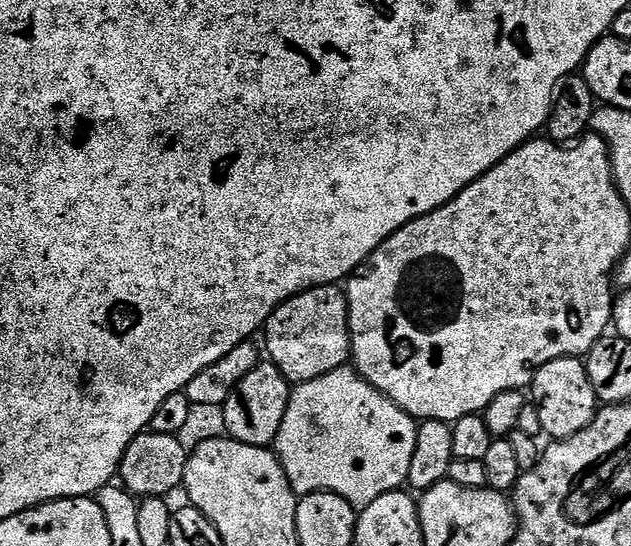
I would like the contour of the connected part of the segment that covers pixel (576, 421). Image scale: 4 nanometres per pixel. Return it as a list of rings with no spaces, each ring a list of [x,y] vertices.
[[[579,357],[554,359],[536,370],[530,386],[530,401],[536,406],[538,419],[542,419],[543,436],[557,441],[578,435],[578,431],[586,428],[598,412],[596,392],[588,378],[588,366]]]

